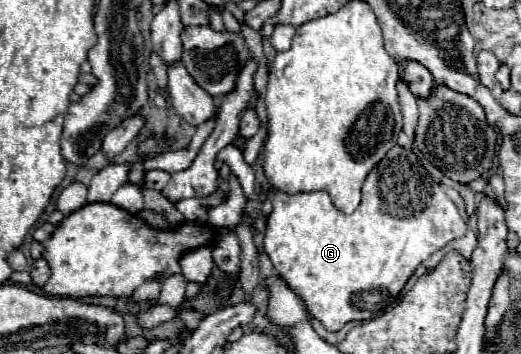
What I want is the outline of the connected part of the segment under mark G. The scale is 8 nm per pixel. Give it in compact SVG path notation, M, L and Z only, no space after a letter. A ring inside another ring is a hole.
M394 145L384 155L382 163L378 163L378 167L374 167L374 171L366 177L362 187L362 203L352 215L340 213L324 191L294 195L282 191L274 193L272 213L266 219L264 251L286 283L302 295L310 315L328 331L338 331L348 321L372 319L376 313L392 305L416 267L452 239L462 237L466 229L468 225L460 217L456 205L426 173L420 159L410 149Z

